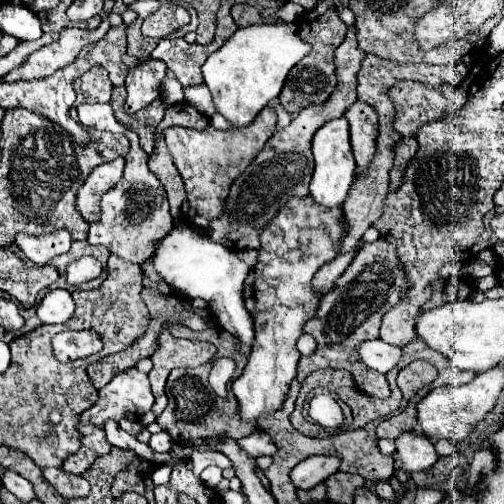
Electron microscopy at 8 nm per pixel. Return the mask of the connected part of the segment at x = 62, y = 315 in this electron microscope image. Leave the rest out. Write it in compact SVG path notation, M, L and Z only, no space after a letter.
M50 290L36 308L42 324L64 324L74 314L74 300L68 290Z

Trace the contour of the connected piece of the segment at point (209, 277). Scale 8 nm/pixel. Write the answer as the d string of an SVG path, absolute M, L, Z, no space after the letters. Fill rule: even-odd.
M176 224L164 238L156 242L152 264L154 264L154 270L174 290L184 292L188 298L208 300L210 310L216 312L218 324L240 342L252 344L254 340L252 316L246 312L244 298L242 298L242 288L250 272L250 266L246 266L232 250L212 242L208 236L198 234L198 230L194 230L188 224Z

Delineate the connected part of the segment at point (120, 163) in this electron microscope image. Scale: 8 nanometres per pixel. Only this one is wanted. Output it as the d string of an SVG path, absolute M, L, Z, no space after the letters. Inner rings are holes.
M116 158L98 166L82 184L76 196L76 210L82 214L86 222L96 222L100 218L100 198L106 190L110 190L120 178L124 170L124 158Z

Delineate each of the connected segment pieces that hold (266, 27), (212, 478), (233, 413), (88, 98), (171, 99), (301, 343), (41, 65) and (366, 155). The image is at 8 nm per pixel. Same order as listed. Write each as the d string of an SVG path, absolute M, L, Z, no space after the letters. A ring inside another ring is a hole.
M250 24L238 28L216 52L212 52L204 66L204 82L212 92L214 104L218 112L232 126L248 126L256 114L274 100L288 76L288 72L310 52L310 44L306 44L296 24Z
M210 466L210 468L206 468L206 470L200 474L200 478L202 478L204 484L208 484L210 488L214 488L214 486L220 482L220 478L222 478L222 470L216 468L216 466Z
M208 364L200 368L176 368L170 372L166 380L168 406L156 418L156 422L178 444L192 440L192 438L208 438L208 436L230 436L230 438L240 440L254 432L254 426L250 426L248 422L242 422L238 400L234 398L232 392L228 394L226 400L214 394L214 390L208 386L208 372L210 372Z
M96 74L96 76L82 76L73 82L77 99L75 103L107 103L112 94L112 82L108 80L108 74Z
M168 78L162 86L162 100L172 106L172 104L178 104L184 100L184 94L182 94L182 84L178 84L176 78Z
M302 334L302 336L298 338L296 348L298 348L298 352L300 352L302 356L310 356L310 354L316 350L316 342L314 342L314 338L312 338L312 336Z
M102 14L102 24L96 30L80 30L80 28L66 28L62 30L60 38L40 50L32 52L22 66L10 70L2 80L4 82L18 82L18 80L40 80L62 66L68 66L76 60L78 52L96 40L100 40L108 32L108 14Z
M356 100L346 112L344 118L350 122L350 142L352 152L358 164L358 170L366 170L374 152L376 152L376 136L378 136L378 116L374 108L366 102Z

